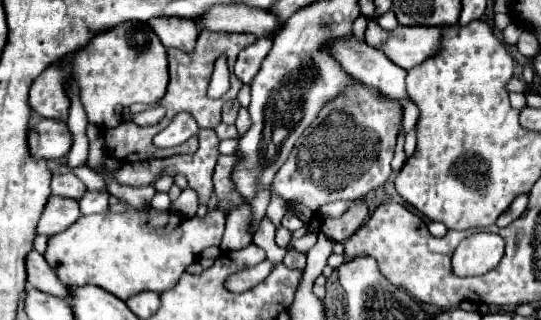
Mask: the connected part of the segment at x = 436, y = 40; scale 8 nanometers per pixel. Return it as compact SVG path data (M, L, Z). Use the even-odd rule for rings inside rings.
M374 20L368 24L366 42L378 50L382 50L394 64L404 70L412 70L414 66L426 62L432 54L438 54L442 48L442 28L436 26L396 26L394 30L382 30Z

